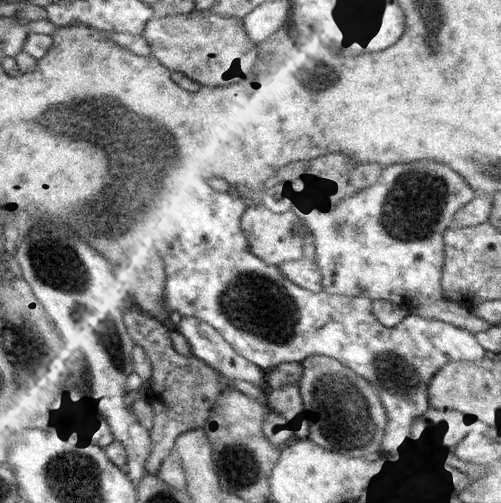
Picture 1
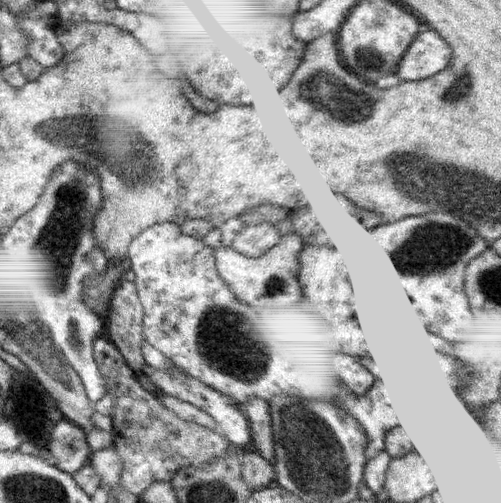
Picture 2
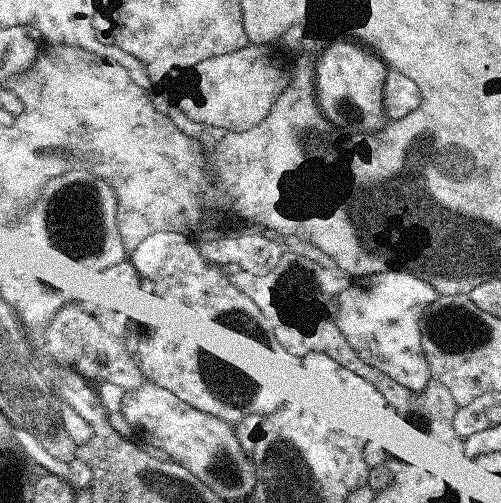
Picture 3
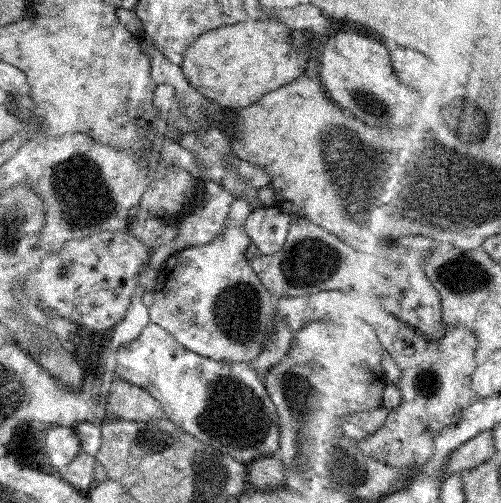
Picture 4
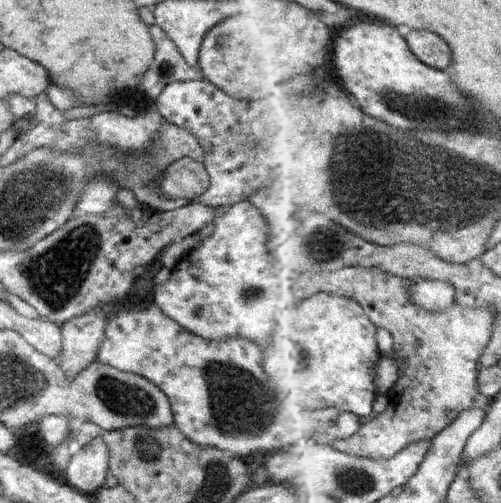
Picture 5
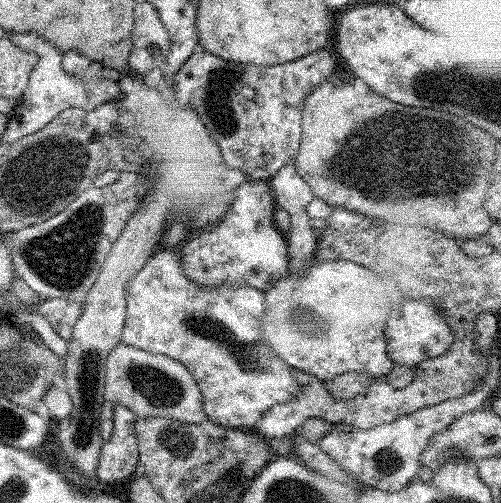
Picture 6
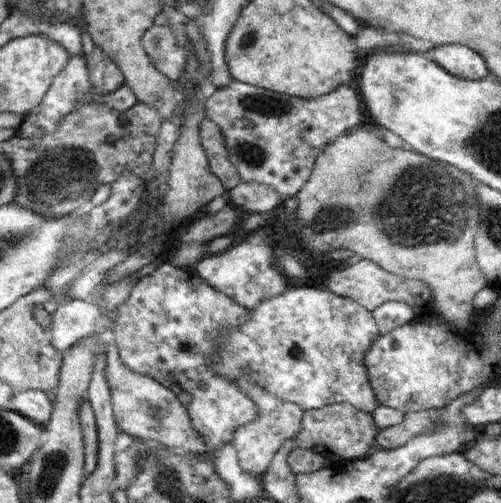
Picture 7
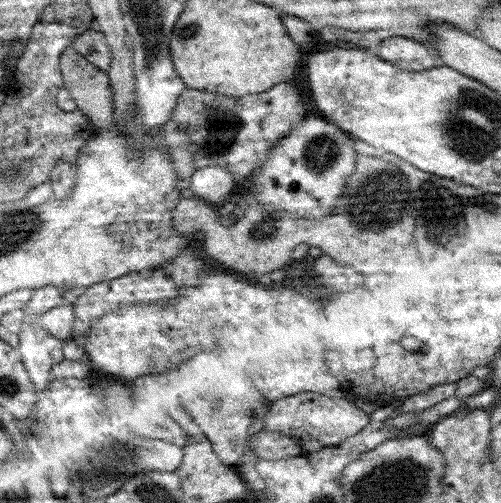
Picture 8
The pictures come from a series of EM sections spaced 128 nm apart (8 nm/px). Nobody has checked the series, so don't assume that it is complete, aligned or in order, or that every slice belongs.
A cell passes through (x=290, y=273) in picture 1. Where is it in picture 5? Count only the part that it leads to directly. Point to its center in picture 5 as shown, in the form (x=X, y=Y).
(x=438, y=354)

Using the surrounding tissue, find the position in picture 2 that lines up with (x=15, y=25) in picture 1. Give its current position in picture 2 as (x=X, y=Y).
(x=35, y=37)

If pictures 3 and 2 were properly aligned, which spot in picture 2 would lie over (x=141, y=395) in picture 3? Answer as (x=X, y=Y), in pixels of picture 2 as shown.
(x=142, y=351)

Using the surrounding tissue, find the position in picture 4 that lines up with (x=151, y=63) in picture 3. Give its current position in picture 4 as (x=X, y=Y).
(x=157, y=35)

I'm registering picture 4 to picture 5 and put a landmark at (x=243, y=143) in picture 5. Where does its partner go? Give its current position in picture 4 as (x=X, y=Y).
(x=230, y=149)

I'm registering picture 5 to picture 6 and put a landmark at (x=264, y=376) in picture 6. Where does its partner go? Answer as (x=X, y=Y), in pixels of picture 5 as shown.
(x=241, y=405)

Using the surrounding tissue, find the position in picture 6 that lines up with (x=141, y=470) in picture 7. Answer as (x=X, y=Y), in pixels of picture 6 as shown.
(x=158, y=450)

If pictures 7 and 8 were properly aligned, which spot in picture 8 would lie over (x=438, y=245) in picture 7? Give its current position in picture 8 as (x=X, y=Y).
(x=387, y=237)

